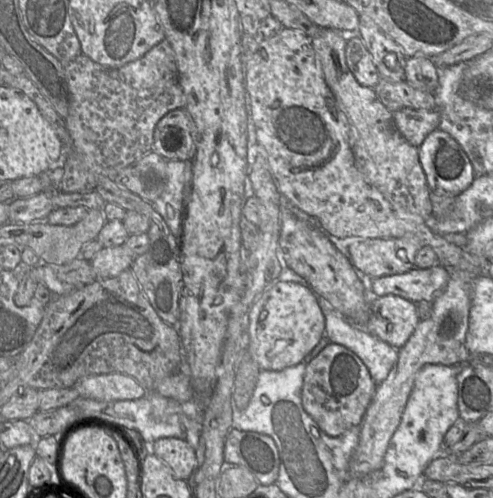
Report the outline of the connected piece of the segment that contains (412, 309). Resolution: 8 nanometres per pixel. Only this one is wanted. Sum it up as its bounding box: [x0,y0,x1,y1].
[365,295,419,349]

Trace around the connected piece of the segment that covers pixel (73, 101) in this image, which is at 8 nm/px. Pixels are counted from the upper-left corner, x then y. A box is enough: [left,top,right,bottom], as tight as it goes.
[61,39,184,193]

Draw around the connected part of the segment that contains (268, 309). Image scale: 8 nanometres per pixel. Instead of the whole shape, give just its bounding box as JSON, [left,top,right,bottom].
[248,282,325,371]

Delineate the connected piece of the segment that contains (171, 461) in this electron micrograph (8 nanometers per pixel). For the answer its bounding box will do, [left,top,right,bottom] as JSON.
[154,437,196,480]

